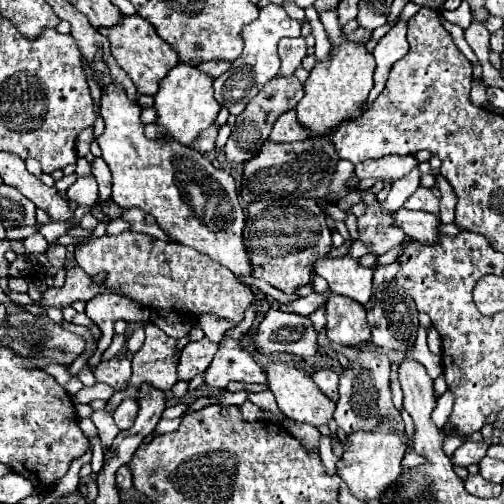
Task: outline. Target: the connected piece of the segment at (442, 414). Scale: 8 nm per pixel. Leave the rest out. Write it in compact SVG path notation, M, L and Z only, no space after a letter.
M447 390L439 400L437 400L437 406L433 410L433 422L441 428L445 424L445 420L449 418L451 414L451 408L453 408L453 396L449 396L451 392Z

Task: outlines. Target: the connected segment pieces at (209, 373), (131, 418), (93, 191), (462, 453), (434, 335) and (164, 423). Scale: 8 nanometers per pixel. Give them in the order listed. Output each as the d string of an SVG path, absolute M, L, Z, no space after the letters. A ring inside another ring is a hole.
M221 340L219 350L205 370L205 384L213 388L225 388L231 380L245 384L267 384L265 372L257 366L251 354L239 344L239 340Z
M125 398L125 400L117 406L117 410L115 410L115 414L113 414L115 424L119 426L119 430L127 430L127 428L131 428L131 424L135 422L137 412L139 412L139 408L137 408L137 400L135 400L135 398Z
M93 176L89 178L77 178L73 186L67 190L69 201L76 202L79 206L91 207L97 200L97 182Z
M467 440L461 448L457 448L457 452L453 454L451 460L453 460L453 464L457 464L457 466L479 464L479 460L485 458L487 448L489 448L487 442L471 442L471 440ZM479 454L481 454L481 458L479 458Z
M433 327L429 328L427 343L429 350L433 354L440 354L442 352L441 336L437 332L437 330Z
M182 418L161 419L154 430L154 434L161 435L175 431L179 427L181 420Z

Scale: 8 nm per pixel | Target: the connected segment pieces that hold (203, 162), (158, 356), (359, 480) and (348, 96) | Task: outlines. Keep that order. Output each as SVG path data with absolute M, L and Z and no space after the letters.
M103 60L95 62L95 72L103 74L101 118L105 122L105 132L97 138L97 144L113 174L113 202L121 208L141 208L143 212L153 214L157 224L173 240L207 254L235 276L251 276L249 256L243 246L245 216L233 176L215 168L203 154L185 144L175 140L149 140L143 130L145 124L139 118L141 106L137 100L129 100L125 88L111 82Z
M147 324L145 334L143 348L133 356L133 376L129 386L137 388L141 382L149 382L159 390L169 392L177 384L177 340L167 336L155 324Z
M381 422L373 430L351 432L347 434L347 442L343 444L343 456L339 460L339 462L345 462L345 466L341 466L337 474L347 482L349 490L359 500L379 498L383 490L391 482L395 482L397 476L401 474L401 468L403 468L401 460L405 456L405 450L407 450L407 444L397 436L395 428L389 422Z
M341 42L339 46L333 46L329 60L315 64L303 84L305 96L297 104L297 118L313 132L311 136L323 136L323 132L337 128L347 116L359 116L363 112L367 96L373 88L375 66L373 54L365 48L365 44L357 42Z

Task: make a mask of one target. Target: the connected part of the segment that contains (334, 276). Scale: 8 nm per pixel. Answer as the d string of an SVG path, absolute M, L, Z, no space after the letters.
M329 254L319 256L313 264L315 274L323 276L329 282L331 292L349 296L359 304L367 304L373 290L373 270L363 268L357 258L341 256L333 258Z

